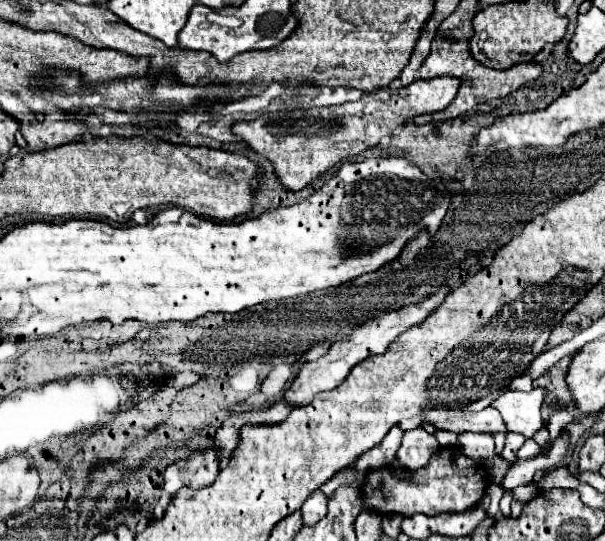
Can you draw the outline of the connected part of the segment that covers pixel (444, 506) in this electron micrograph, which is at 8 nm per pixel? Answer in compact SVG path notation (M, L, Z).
M454 446L441 448L425 468L413 474L411 482L399 480L387 472L387 468L379 468L367 474L363 484L363 494L369 506L373 506L381 514L397 512L403 516L413 514L427 514L435 516L441 512L465 512L473 508L485 494L485 486L471 486L471 466L469 458Z

